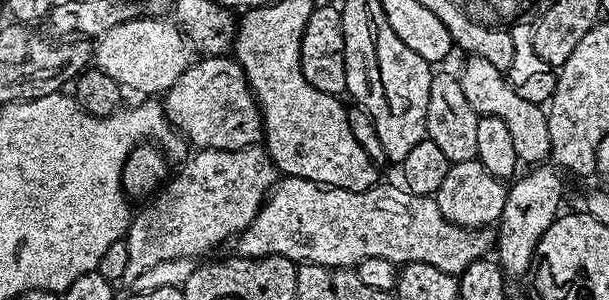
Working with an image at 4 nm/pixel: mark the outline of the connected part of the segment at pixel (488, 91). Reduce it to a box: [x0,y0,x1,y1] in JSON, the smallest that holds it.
[459,56,549,167]

